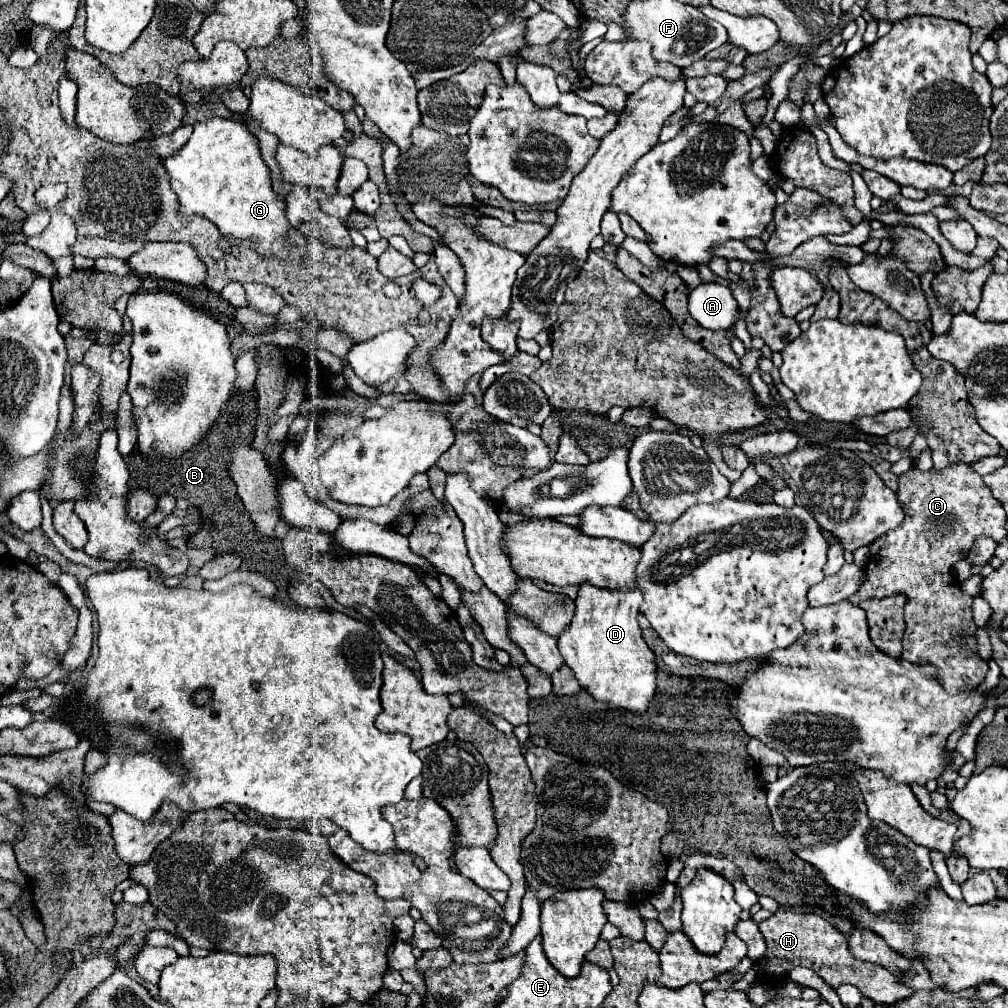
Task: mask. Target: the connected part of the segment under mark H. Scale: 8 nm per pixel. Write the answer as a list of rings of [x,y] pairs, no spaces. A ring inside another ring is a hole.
[[[778,910],[768,920],[760,922],[758,928],[766,940],[766,952],[762,958],[758,958],[758,962],[754,962],[754,968],[764,980],[766,976],[772,978],[776,972],[786,976],[792,968],[806,966],[812,968],[830,988],[836,990],[842,984],[852,984],[874,1004],[894,1004],[896,1000],[910,996],[910,990],[890,970],[880,964],[850,956],[850,950],[846,948],[846,936],[818,914],[794,914]]]

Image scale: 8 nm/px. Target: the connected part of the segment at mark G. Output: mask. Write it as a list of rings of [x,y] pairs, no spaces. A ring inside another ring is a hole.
[[[226,118],[198,122],[190,140],[176,154],[164,158],[162,164],[170,176],[170,186],[178,196],[182,216],[202,216],[214,222],[220,234],[234,238],[252,238],[256,252],[260,252],[262,256],[278,256],[282,260],[288,256],[288,248],[284,244],[284,234],[288,232],[284,200],[278,198],[278,194],[272,190],[270,170],[260,156],[258,138],[250,134],[242,122]]]

